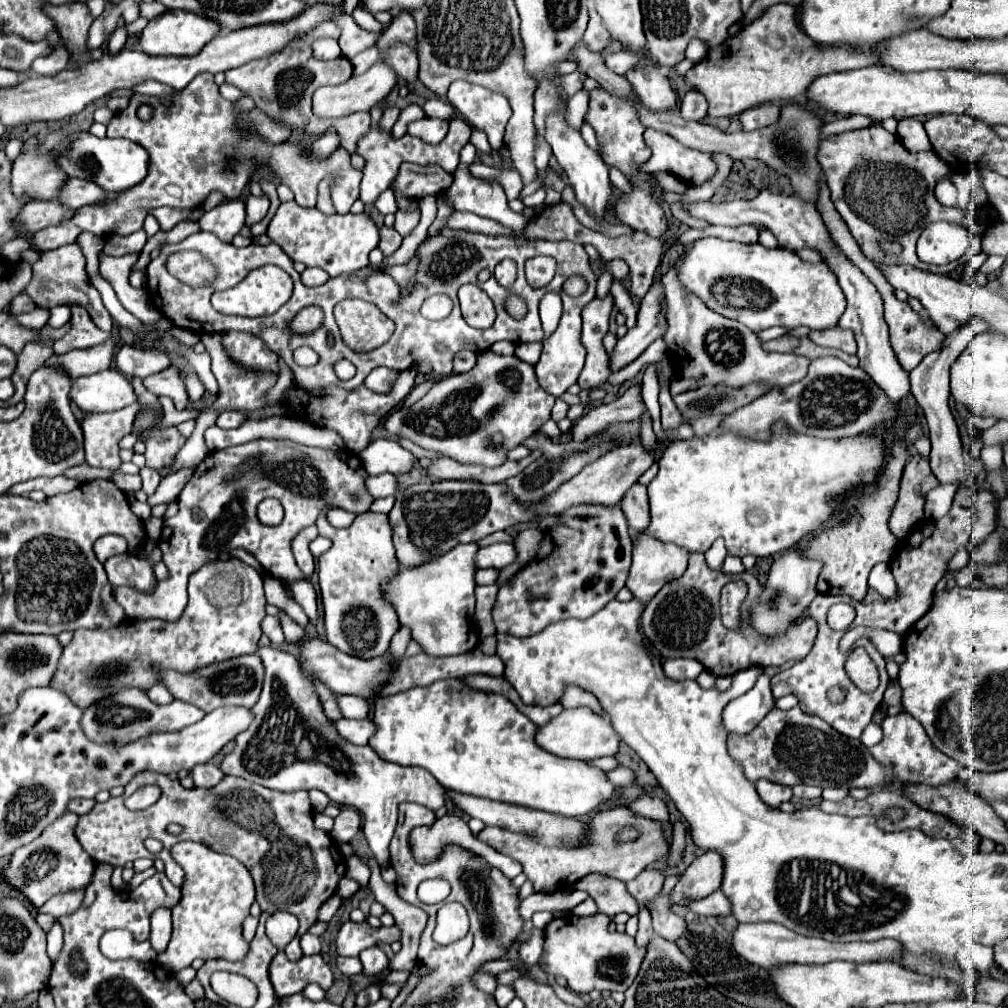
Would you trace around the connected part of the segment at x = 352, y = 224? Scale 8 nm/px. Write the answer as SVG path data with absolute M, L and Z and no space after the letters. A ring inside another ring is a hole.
M295 201L281 203L275 217L269 223L267 235L279 245L293 261L301 261L307 267L321 267L331 277L351 275L369 263L369 253L379 245L379 229L371 217L361 215L325 215L319 209L307 209ZM353 267L353 269L349 269Z

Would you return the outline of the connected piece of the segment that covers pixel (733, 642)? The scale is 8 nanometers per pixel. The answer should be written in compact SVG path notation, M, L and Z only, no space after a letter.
M701 553L689 555L689 567L679 577L669 581L645 607L641 615L641 629L643 635L649 639L649 643L657 649L657 653L663 659L677 659L677 657L689 657L703 663L703 667L717 675L735 675L737 671L749 669L753 665L761 667L781 667L787 661L799 661L803 659L815 641L817 625L811 617L803 619L803 639L799 639L795 645L789 643L777 643L777 641L765 641L755 639L753 635L745 635L743 631L731 631L721 625L721 611L719 611L719 595L725 583L743 577L743 581L749 583L749 587L755 587L761 591L761 583L755 575L743 571L739 575L725 575L723 571L713 571Z

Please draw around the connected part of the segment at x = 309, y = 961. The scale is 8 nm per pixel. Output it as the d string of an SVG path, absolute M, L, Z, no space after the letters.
M277 953L269 965L269 979L275 995L283 999L293 993L301 993L309 983L317 983L321 989L329 989L333 985L333 971L321 955L289 961L283 953Z

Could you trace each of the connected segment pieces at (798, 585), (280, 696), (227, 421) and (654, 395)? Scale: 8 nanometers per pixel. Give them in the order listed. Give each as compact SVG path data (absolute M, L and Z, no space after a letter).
M803 547L791 549L787 553L783 553L779 559L773 561L769 575L767 575L767 583L761 595L759 605L753 609L753 617L751 617L751 625L763 633L763 635L779 635L787 629L789 623L801 619L809 607L809 603L815 599L817 595L817 577L821 571L821 561L819 559L809 559L803 557L801 553Z
M257 647L255 655L259 655L265 667L263 691L253 705L255 721L235 739L235 747L221 763L221 771L275 791L319 789L331 801L357 809L363 817L365 839L377 863L381 867L387 865L397 805L411 801L439 809L445 805L445 789L421 767L389 763L369 747L343 741L335 729L331 729L331 721L323 717L313 683L303 677L295 655L273 647Z
M225 411L221 413L216 421L216 425L224 429L234 429L240 427L245 421L245 416L236 411Z
M650 364L643 376L641 394L652 419L653 431L657 433L657 437L659 437L659 441L661 441L663 428L661 425L661 411L658 401L660 386L656 376L655 365Z

